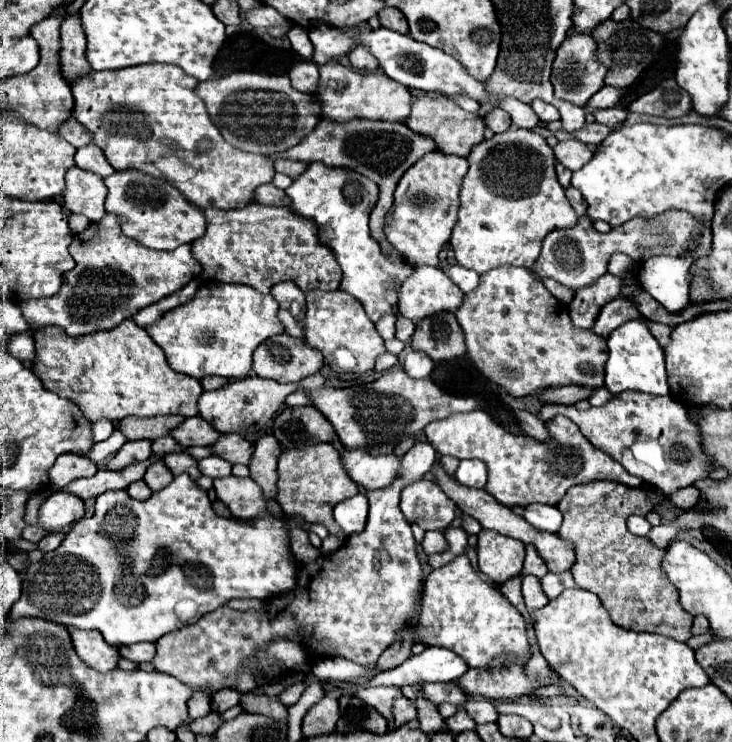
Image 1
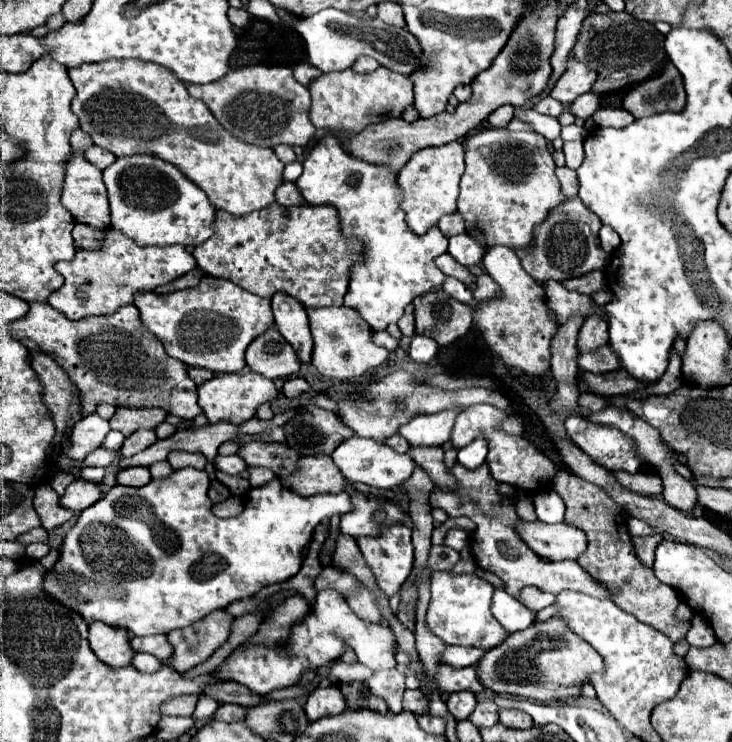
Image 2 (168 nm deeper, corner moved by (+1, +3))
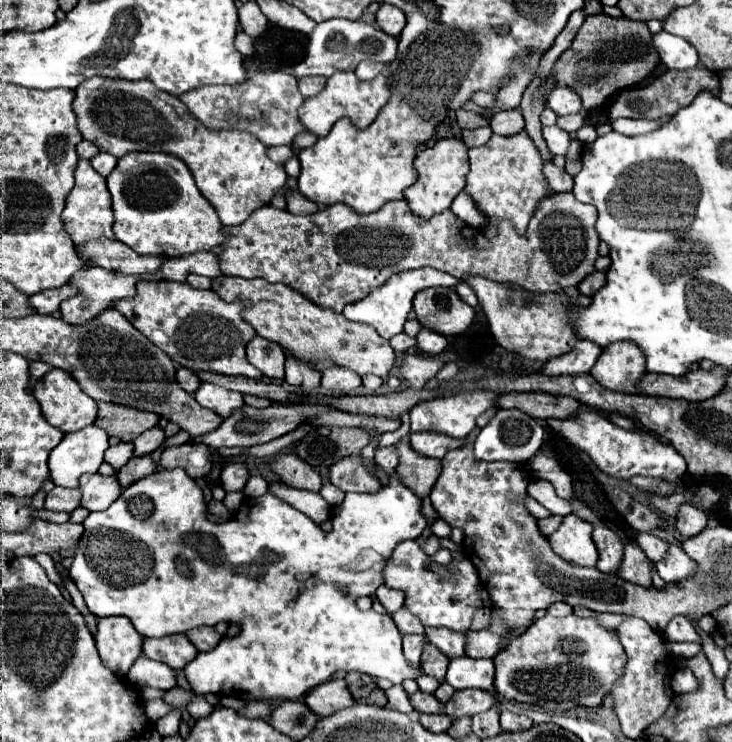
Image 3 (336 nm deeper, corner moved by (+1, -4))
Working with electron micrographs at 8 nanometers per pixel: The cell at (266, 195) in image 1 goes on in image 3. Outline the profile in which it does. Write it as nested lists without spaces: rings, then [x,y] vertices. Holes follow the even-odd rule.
[[[291,189],[287,193],[287,211],[291,211],[293,215],[311,215],[317,209],[319,209],[319,205],[309,201],[307,197],[303,197],[299,191]]]

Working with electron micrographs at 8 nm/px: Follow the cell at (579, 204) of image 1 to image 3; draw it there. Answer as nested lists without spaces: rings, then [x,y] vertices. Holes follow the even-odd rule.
[[[551,161],[543,165],[543,173],[545,173],[545,179],[547,179],[551,191],[563,193],[563,191],[571,191],[573,189],[573,177],[565,169],[555,167]]]

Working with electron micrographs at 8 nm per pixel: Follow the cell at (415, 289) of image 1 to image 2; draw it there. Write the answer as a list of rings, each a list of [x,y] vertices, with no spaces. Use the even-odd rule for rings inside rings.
[[[447,276],[447,278],[443,280],[443,284],[441,284],[441,290],[443,290],[445,294],[449,294],[451,298],[463,302],[463,304],[473,304],[473,294],[469,292],[469,286],[463,284],[463,282],[457,280],[457,278],[449,278],[449,276]]]

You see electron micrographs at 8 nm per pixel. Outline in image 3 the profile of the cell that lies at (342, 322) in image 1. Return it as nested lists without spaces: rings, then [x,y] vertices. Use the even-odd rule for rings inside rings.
[[[325,369],[321,387],[331,393],[347,395],[347,393],[355,391],[357,387],[361,387],[361,377],[349,369]]]

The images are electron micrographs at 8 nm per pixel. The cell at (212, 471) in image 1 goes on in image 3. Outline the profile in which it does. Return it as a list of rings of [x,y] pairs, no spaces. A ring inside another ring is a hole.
[[[229,463],[221,471],[221,487],[227,493],[243,491],[247,479],[249,479],[249,469],[245,463]]]

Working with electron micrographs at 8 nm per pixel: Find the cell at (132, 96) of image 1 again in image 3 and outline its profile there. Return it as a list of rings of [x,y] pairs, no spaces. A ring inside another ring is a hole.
[[[87,79],[81,83],[81,87],[75,89],[73,99],[73,111],[77,115],[77,127],[83,133],[83,139],[95,143],[101,151],[115,155],[117,159],[123,157],[129,151],[165,151],[173,153],[179,159],[187,163],[191,169],[199,191],[203,197],[213,205],[223,225],[239,225],[245,221],[255,209],[269,205],[269,199],[281,189],[287,181],[287,173],[281,163],[271,161],[265,155],[265,145],[249,133],[237,133],[237,131],[209,131],[207,127],[201,127],[189,111],[185,111],[185,105],[179,101],[179,97],[159,91],[149,81],[125,81],[125,79]]]

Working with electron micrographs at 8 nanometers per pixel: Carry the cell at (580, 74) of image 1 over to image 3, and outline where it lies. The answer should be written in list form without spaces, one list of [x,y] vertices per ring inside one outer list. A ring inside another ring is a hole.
[[[555,87],[547,97],[547,107],[551,107],[557,115],[573,115],[583,109],[579,95],[567,87]]]

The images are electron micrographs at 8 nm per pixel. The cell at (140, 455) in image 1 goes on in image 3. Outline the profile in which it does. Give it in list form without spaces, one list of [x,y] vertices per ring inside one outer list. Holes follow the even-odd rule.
[[[157,425],[149,431],[145,431],[141,437],[137,437],[133,443],[135,443],[135,455],[149,455],[153,451],[157,451],[165,441],[165,433],[163,429]],[[159,435],[161,435],[161,443],[159,443]]]

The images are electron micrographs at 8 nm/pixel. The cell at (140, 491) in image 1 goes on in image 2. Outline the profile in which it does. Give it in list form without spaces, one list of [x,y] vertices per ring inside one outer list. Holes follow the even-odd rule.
[[[127,468],[125,472],[117,474],[117,484],[123,484],[123,486],[141,488],[149,482],[151,482],[151,476],[149,476],[147,468]]]

